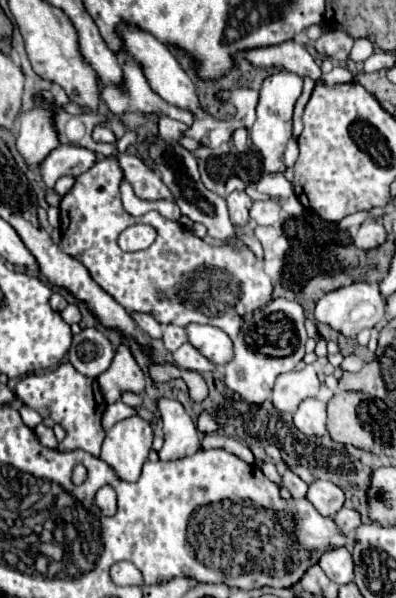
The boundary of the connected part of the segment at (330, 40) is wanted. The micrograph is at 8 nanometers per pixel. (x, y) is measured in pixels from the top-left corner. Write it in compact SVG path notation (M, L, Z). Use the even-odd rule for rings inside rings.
M332 30L316 40L316 50L318 54L330 56L334 60L348 60L352 44L354 40L344 30Z

